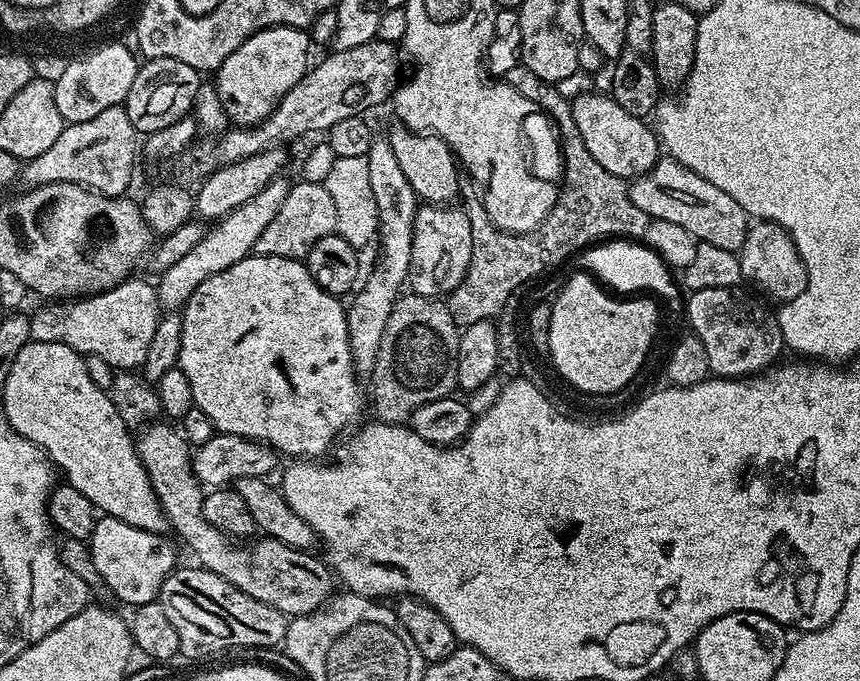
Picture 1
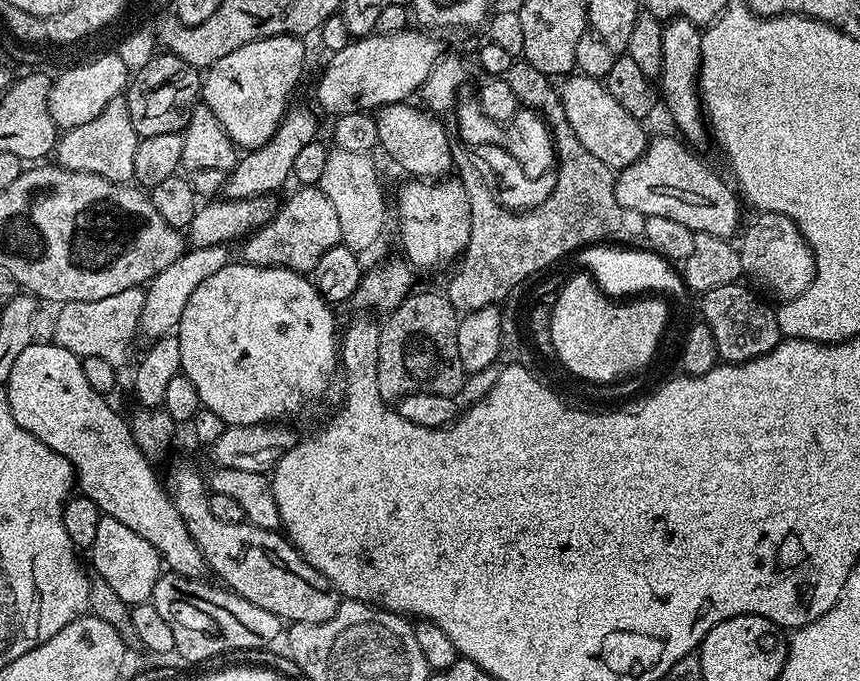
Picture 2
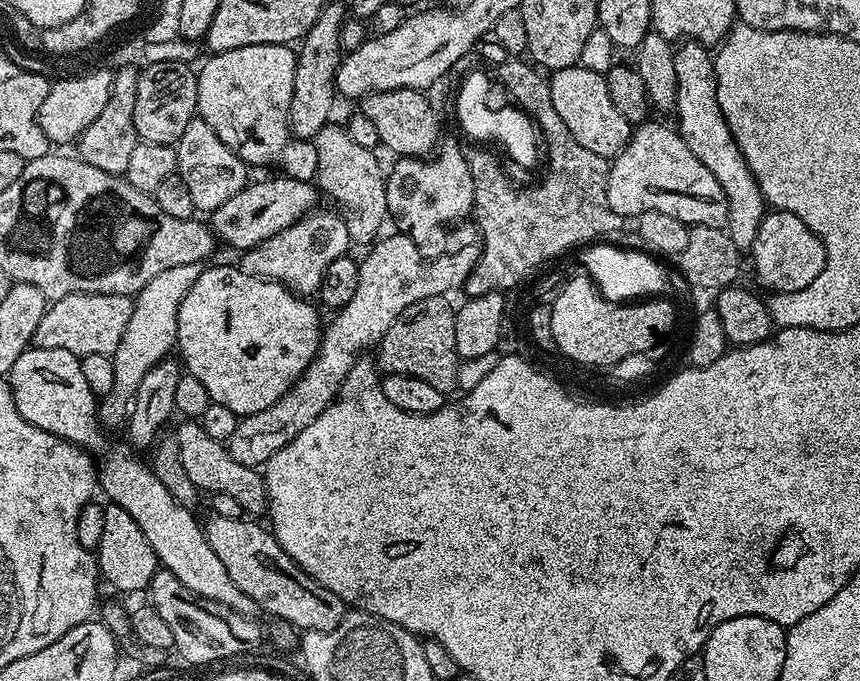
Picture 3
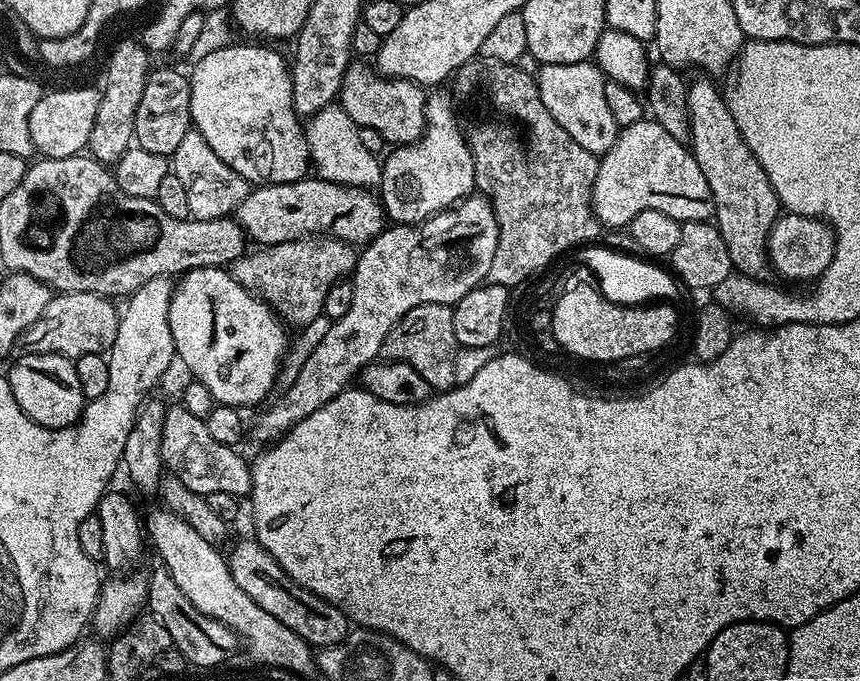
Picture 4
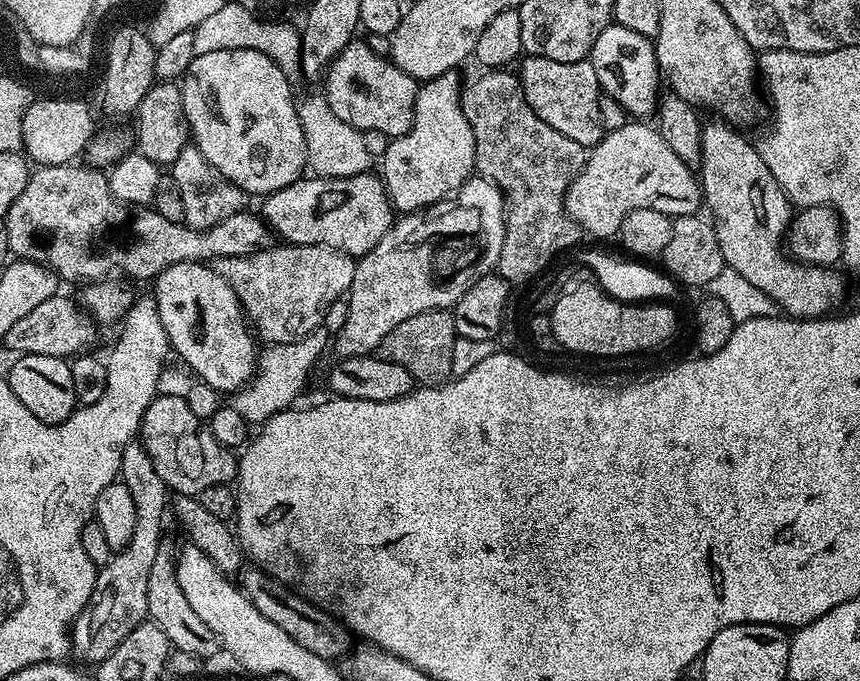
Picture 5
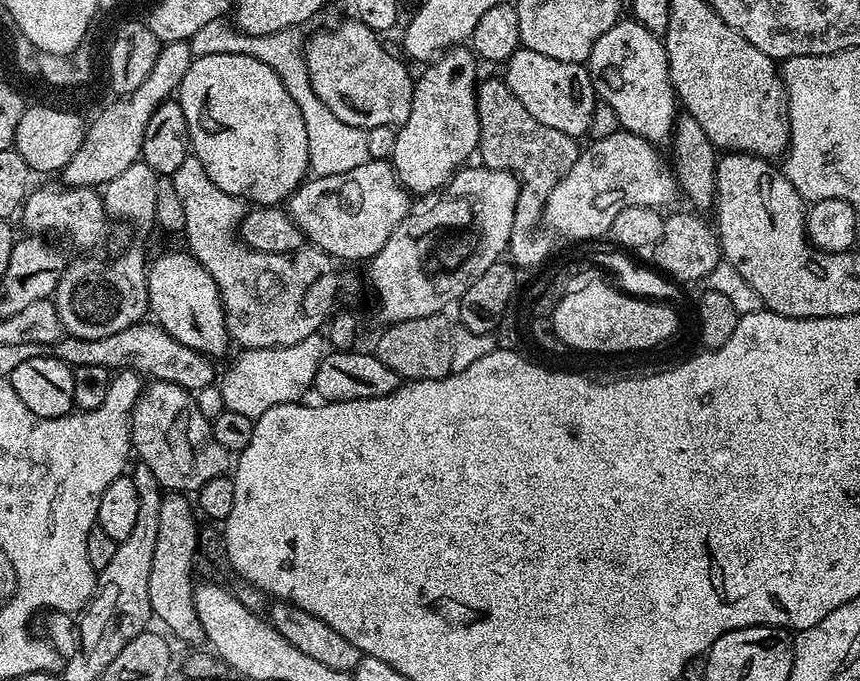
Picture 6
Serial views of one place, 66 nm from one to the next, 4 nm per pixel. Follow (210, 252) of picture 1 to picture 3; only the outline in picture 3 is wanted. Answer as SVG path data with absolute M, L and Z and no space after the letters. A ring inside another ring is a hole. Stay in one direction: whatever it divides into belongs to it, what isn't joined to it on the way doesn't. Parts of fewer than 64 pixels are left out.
M201 265L174 266L165 270L146 282L141 292L136 293L130 316L130 326L126 326L126 334L118 346L118 350L111 356L114 362L114 390L110 395L99 401L98 411L100 419L105 425L116 428L125 423L126 405L133 399L138 390L139 383L146 372L159 364L177 347L178 310L186 298L188 291L198 282L202 268ZM124 403L125 408L124 408Z

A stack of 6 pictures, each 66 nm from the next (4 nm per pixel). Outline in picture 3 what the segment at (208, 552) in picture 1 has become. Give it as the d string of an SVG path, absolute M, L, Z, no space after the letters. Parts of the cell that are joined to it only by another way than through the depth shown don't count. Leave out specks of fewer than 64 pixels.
M215 514L209 517L208 524L206 520L202 529L214 554L218 554L222 566L226 566L226 574L234 578L234 586L252 599L257 609L269 612L269 617L284 620L301 633L329 632L343 624L346 615L344 600L297 570L290 554L282 550L265 525L263 528L252 518L235 520Z

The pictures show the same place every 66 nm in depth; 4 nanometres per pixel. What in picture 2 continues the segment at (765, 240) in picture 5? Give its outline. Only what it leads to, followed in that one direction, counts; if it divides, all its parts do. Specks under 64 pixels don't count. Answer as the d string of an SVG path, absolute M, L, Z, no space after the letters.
M673 18L663 25L662 70L658 77L658 92L662 97L662 104L664 102L668 107L669 118L676 123L677 130L675 129L675 131L692 146L697 146L696 144L700 144L704 140L707 141L710 136L698 87L701 46L701 29L689 20Z

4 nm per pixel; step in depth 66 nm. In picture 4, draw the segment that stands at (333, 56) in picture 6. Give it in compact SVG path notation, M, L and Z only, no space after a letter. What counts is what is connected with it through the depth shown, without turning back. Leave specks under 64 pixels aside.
M353 63L344 73L338 97L339 107L344 108L346 114L350 114L350 118L359 128L370 127L378 130L389 145L413 144L424 132L424 107L428 101L425 89L413 80L394 80L381 76L364 64L367 63Z

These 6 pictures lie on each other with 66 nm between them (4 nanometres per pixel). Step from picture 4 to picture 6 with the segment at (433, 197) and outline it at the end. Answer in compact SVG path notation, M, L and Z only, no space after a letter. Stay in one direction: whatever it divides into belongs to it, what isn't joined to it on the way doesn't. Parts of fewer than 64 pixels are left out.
M453 46L431 61L421 76L415 77L410 118L396 132L390 157L400 185L409 193L439 192L479 149L476 64L478 57L471 47Z

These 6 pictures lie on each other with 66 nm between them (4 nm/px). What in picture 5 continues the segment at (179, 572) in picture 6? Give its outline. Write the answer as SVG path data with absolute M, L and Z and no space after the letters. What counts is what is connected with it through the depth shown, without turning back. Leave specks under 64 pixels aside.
M168 542L161 543L157 556L154 558L154 566L150 566L150 583L146 586L146 602L148 603L148 615L151 623L157 624L166 634L169 645L178 651L189 651L201 658L208 658L218 652L216 635L198 618L198 614L190 602L186 602L186 594L182 594L182 586L178 586L176 577L177 553L172 552Z

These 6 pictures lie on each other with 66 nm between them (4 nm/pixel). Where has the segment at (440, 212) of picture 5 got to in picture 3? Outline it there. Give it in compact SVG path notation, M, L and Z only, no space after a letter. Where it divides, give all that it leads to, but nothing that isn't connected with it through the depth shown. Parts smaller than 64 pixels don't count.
M472 222L461 223L455 232L457 248L442 253L433 264L408 264L408 247L413 247L414 242L403 234L391 234L392 236L388 237L385 235L383 238L377 239L367 249L368 257L359 261L358 291L350 302L346 302L344 308L339 309L333 315L336 317L333 318L332 325L329 328L327 325L323 331L320 351L317 352L307 371L297 380L295 387L290 389L287 395L274 406L253 416L237 419L234 434L230 434L230 438L226 442L228 453L230 458L234 458L234 462L242 462L242 466L250 466L254 469L267 465L274 453L282 450L294 438L298 438L298 434L302 434L302 430L306 430L306 426L310 426L310 422L314 422L314 418L318 418L318 414L322 414L327 408L330 408L332 400L339 394L343 380L351 375L351 367L356 364L356 360L368 352L367 348L375 349L379 345L380 339L384 337L388 327L399 316L404 315L409 306L431 296L444 296L449 294L448 292L454 291L455 288L463 289L469 274L480 260L482 238L480 229Z

